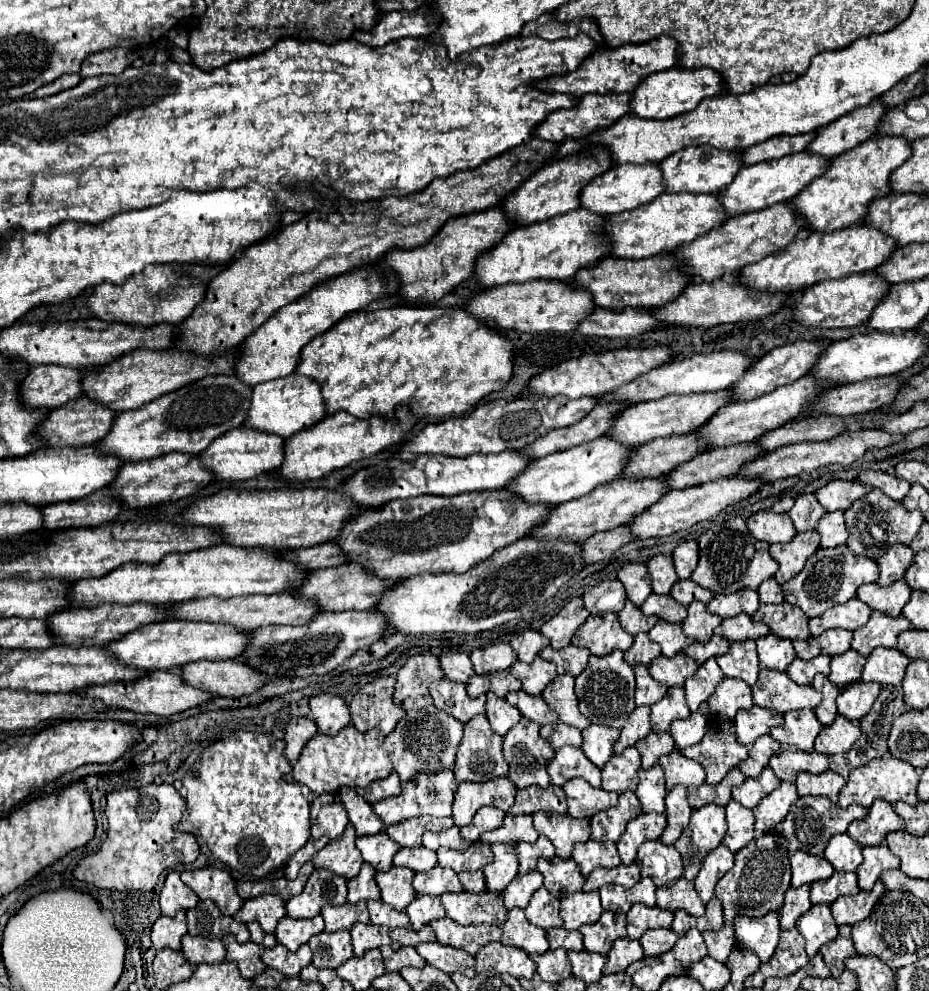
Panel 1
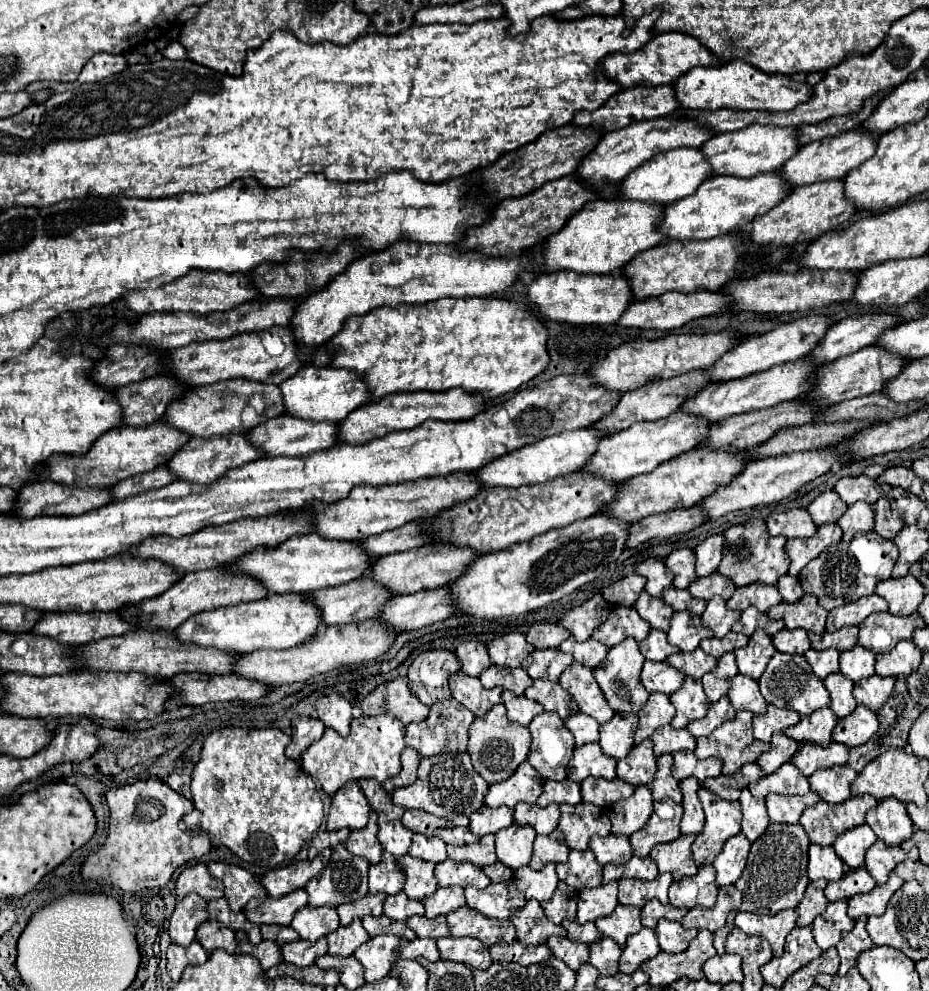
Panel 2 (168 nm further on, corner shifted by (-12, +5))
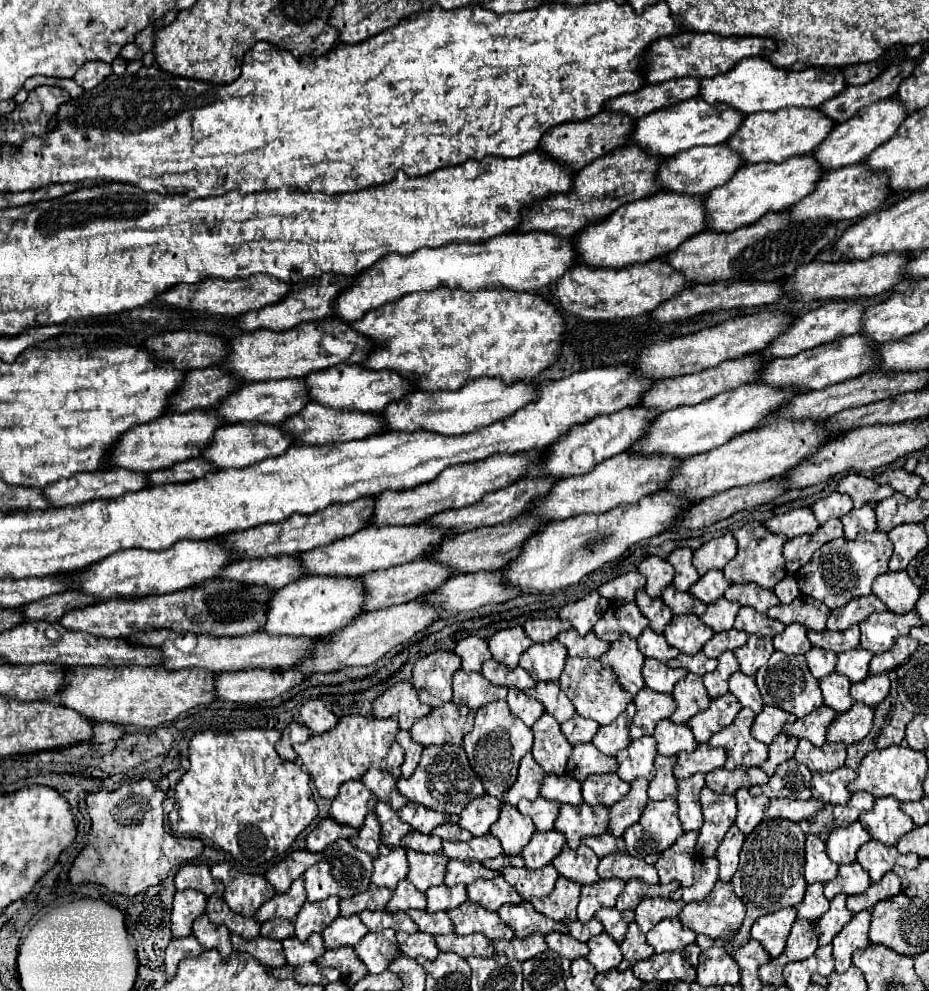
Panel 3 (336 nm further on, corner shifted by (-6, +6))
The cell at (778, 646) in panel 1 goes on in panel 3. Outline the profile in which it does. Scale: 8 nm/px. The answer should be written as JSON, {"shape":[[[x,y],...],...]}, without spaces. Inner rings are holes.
{"shape":[[[789,624],[781,634],[773,636],[775,650],[785,654],[805,654],[811,648],[807,638],[807,628],[803,624]]]}

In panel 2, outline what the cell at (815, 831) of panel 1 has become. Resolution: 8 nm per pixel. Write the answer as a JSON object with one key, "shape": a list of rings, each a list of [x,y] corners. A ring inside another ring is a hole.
{"shape":[[[871,795],[851,797],[847,799],[847,803],[837,805],[819,801],[803,811],[799,823],[805,827],[811,843],[827,847],[833,845],[841,831],[863,825],[865,815],[871,807],[877,807],[877,799],[873,799]]]}

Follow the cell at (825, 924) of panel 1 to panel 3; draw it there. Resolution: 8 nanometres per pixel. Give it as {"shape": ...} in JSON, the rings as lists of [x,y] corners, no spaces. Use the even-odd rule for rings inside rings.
{"shape":[[[837,894],[831,900],[831,908],[819,918],[817,922],[817,936],[819,936],[819,946],[831,944],[835,934],[843,930],[843,926],[851,920],[851,912],[845,908],[845,894]]]}

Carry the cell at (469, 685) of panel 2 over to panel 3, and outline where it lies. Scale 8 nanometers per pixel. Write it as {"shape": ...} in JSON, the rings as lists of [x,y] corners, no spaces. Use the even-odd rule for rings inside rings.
{"shape":[[[457,670],[453,674],[453,702],[459,706],[479,710],[483,704],[503,700],[505,696],[505,686],[495,686],[481,674],[467,674],[463,670]]]}

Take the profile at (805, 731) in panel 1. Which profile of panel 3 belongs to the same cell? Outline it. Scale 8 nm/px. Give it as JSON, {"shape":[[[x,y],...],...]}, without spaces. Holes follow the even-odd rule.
{"shape":[[[821,706],[821,708],[813,710],[811,714],[807,714],[805,718],[795,720],[793,724],[785,724],[783,732],[797,736],[797,738],[807,738],[815,746],[823,746],[827,728],[835,718],[837,718],[835,710],[831,710],[829,706]]]}

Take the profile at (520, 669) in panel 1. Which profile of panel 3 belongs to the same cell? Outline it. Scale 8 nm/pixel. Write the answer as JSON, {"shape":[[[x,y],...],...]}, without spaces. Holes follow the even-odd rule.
{"shape":[[[557,640],[533,644],[519,660],[519,666],[537,682],[557,682],[567,658],[567,648]]]}

